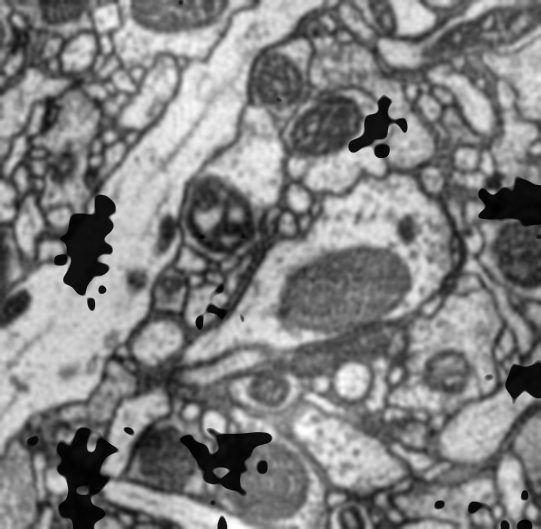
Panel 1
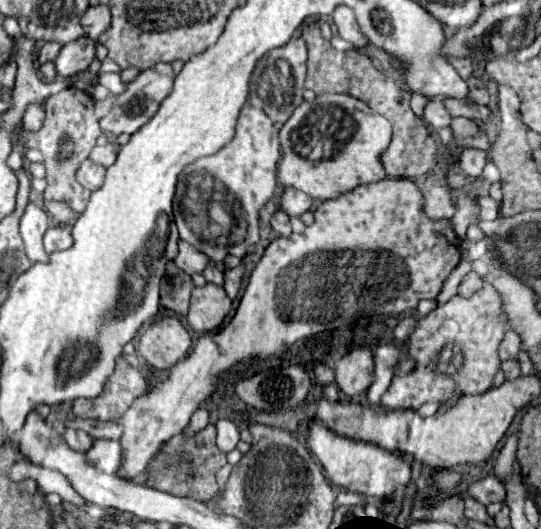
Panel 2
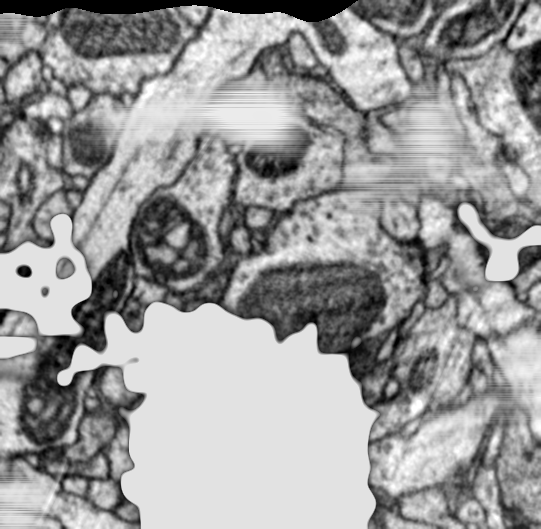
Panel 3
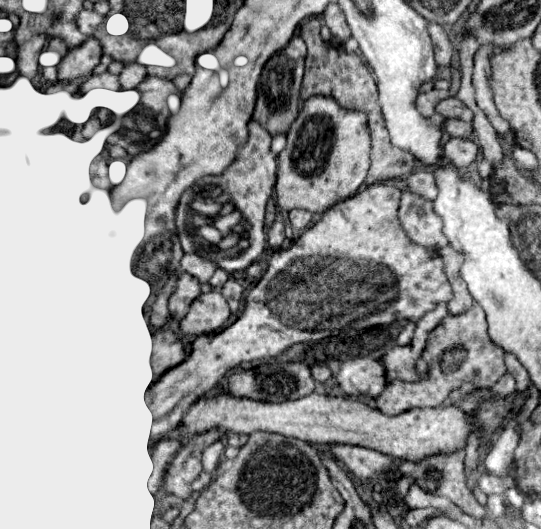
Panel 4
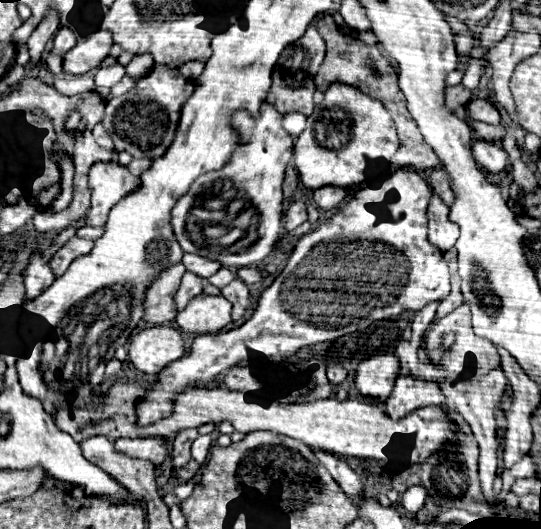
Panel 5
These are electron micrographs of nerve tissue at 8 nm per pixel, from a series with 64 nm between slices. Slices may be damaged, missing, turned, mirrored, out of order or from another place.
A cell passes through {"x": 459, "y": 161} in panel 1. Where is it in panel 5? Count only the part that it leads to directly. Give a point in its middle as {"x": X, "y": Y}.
{"x": 492, "y": 158}

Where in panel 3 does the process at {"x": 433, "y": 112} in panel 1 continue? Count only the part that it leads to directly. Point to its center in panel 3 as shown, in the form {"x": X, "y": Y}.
{"x": 397, "y": 120}

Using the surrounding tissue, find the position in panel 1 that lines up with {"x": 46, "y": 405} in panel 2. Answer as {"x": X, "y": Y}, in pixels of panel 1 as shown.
{"x": 42, "y": 412}

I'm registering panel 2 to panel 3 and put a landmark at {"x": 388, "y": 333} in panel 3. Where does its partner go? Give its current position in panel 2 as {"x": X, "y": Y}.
{"x": 412, "y": 313}

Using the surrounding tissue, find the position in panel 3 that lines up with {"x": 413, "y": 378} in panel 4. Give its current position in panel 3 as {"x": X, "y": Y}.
{"x": 389, "y": 399}

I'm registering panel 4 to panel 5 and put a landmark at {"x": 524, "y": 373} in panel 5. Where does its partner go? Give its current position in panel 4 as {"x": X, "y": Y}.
{"x": 533, "y": 384}

